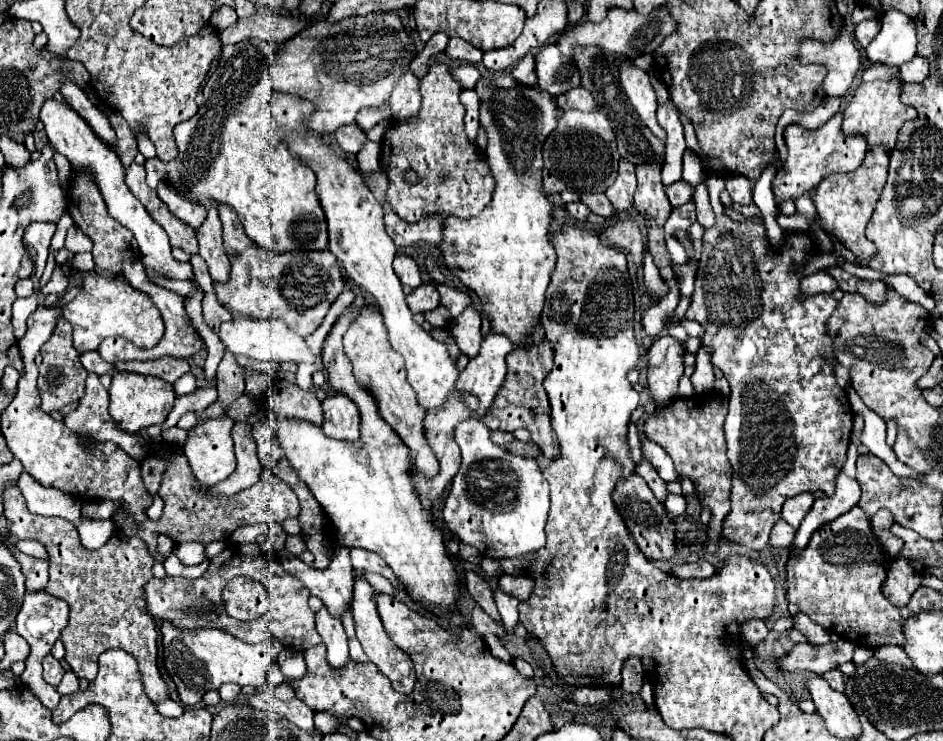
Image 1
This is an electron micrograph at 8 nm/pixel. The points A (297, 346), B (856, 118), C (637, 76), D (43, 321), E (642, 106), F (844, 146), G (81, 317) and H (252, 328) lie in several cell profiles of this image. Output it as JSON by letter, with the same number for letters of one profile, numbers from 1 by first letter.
{"A":1,"B":2,"C":3,"D":4,"E":3,"F":5,"G":6,"H":1}

